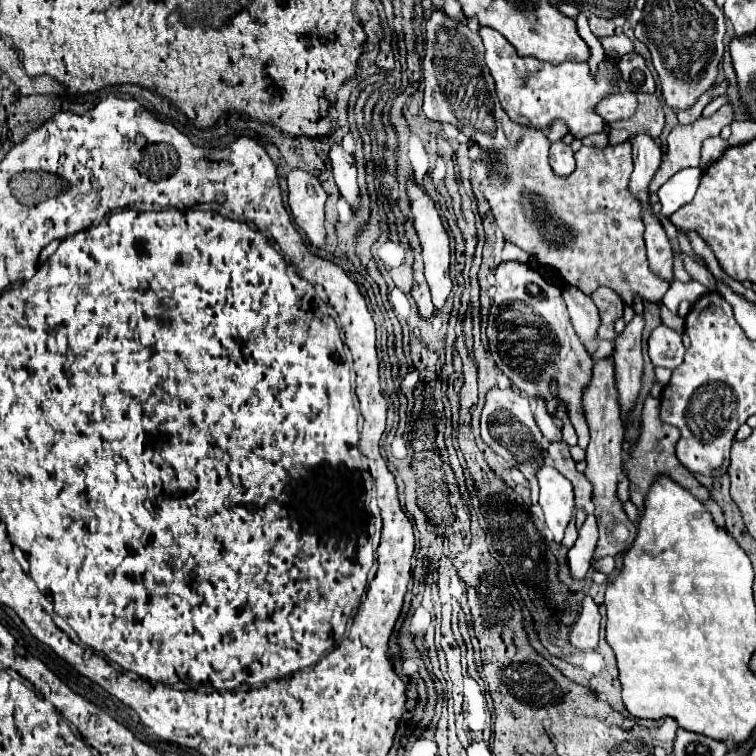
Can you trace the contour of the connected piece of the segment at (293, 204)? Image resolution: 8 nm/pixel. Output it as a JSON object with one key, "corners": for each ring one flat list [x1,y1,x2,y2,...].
{"corners":[[293,168,287,174,289,184,289,208,295,218,295,224,307,234,309,242,317,248,325,244,325,228,323,228,323,206,325,206,325,190,321,182,301,168]]}

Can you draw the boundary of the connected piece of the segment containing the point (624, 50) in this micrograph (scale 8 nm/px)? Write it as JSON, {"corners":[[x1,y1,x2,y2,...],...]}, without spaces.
{"corners":[[619,34,619,36,605,36,605,38,597,38,605,50,605,56,609,58,621,58,623,54,629,54,633,52,633,40,625,34]]}

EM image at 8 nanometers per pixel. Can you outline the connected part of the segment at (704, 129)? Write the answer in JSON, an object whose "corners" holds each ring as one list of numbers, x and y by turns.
{"corners":[[721,106,713,116,699,118,693,124,679,124,671,130,667,136,667,148,661,156,661,170,653,176,653,182,649,184,651,192,657,192,655,188,661,188,675,172,699,166,701,164,701,144,705,138,719,136,721,128,731,124,733,110,731,106]]}

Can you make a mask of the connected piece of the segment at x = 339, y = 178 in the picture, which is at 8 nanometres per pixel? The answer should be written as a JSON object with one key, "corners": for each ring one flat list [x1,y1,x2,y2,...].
{"corners":[[333,144,329,150,329,160,333,166,333,176,341,196,347,200,351,208,357,208,359,186,357,186,357,170,353,164,353,156,345,152,339,144]]}

